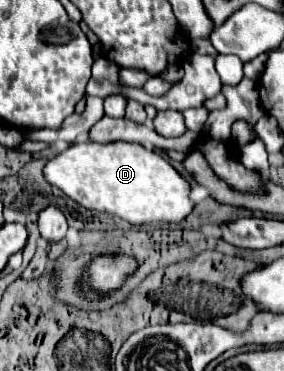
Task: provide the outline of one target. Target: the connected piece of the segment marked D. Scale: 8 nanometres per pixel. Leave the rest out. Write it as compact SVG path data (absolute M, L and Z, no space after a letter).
M75 143L47 161L43 177L49 185L61 189L81 207L117 215L129 223L179 223L193 209L189 183L165 161L161 153L149 151L137 143Z

